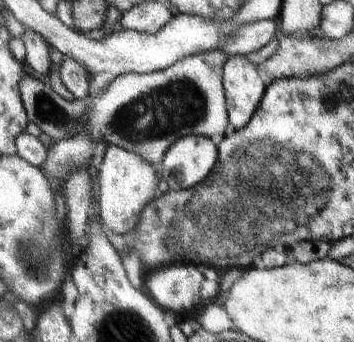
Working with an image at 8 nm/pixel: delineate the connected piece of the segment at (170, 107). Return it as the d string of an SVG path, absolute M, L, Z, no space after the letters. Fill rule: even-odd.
M219 50L190 55L177 60L165 69L160 69L159 72L126 73L114 77L97 95L88 94L87 96L76 97L73 101L66 101L60 97L52 89L46 78L37 76L28 69L23 72L19 89L29 121L34 122L54 142L76 137L85 130L94 144L105 142L107 146L122 147L138 153L143 159L150 161L150 164L160 168L169 146L179 138L188 135L200 135L209 138L217 145L218 141L225 137L229 116L222 77L224 63L229 58Z

